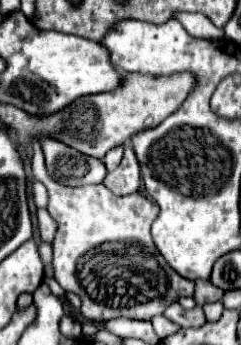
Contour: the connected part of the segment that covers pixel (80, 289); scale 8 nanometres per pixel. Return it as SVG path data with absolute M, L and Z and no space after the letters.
M34 141L34 157L32 157L32 173L34 179L44 183L48 189L48 213L56 221L58 229L52 241L54 249L54 275L56 281L66 289L74 291L82 299L80 313L94 323L106 323L110 319L118 317L130 317L130 319L142 319L150 321L156 315L162 315L164 309L178 301L178 297L192 297L194 293L194 281L180 277L158 253L152 237L150 237L150 225L158 217L158 205L150 199L146 199L140 193L118 197L110 189L100 185L86 185L86 187L66 187L58 185L46 171L44 155Z

